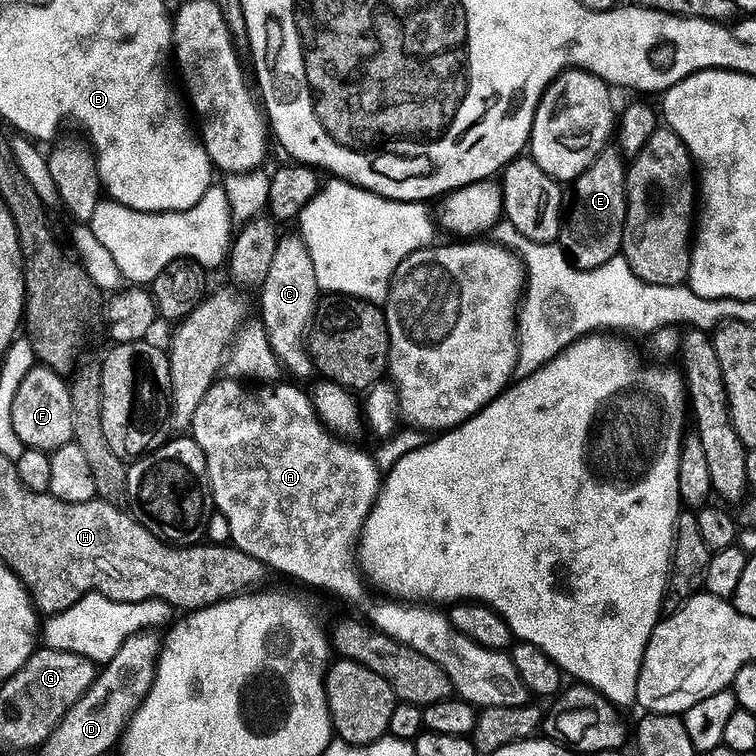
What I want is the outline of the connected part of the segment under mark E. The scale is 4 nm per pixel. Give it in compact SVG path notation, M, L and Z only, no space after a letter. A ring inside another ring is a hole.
M619 147L605 148L602 155L577 178L574 188L576 205L572 208L572 217L569 215L566 220L566 235L562 240L562 248L578 270L598 270L614 257L621 255L624 246L624 227L628 221L628 168Z

